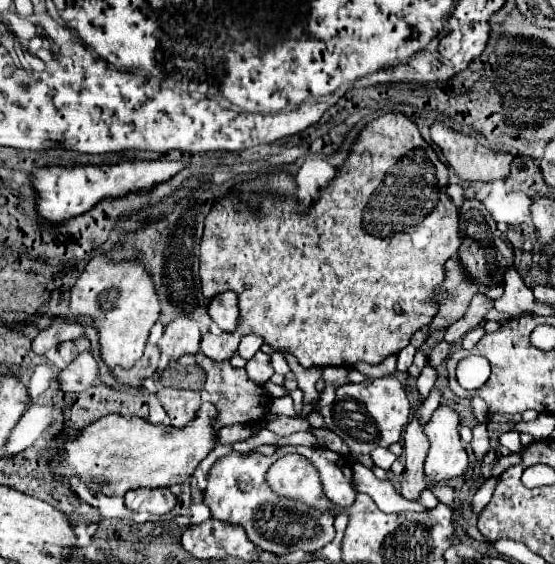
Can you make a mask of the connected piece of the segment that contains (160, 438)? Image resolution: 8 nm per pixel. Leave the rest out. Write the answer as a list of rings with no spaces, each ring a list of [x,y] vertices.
[[[202,404],[192,422],[184,428],[174,428],[152,424],[150,420],[138,416],[128,418],[122,414],[108,414],[86,426],[76,440],[66,442],[64,452],[52,460],[52,466],[56,466],[62,476],[76,472],[90,490],[106,496],[124,496],[128,490],[136,488],[184,484],[218,444],[214,416],[218,416],[214,404]]]

